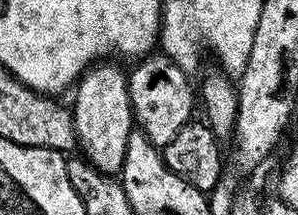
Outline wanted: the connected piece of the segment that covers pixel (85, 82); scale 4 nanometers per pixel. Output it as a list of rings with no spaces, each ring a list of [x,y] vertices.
[[[95,63],[78,78],[74,93],[74,130],[81,156],[107,175],[122,172],[128,135],[135,130],[134,112],[128,95],[128,73],[118,63]]]

